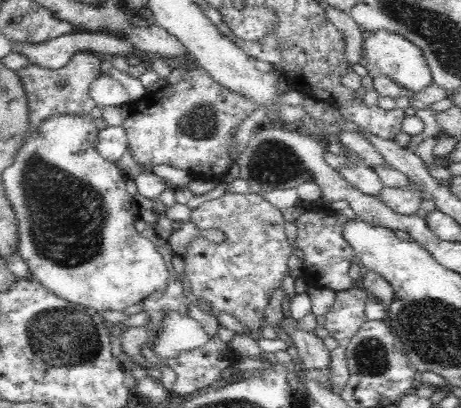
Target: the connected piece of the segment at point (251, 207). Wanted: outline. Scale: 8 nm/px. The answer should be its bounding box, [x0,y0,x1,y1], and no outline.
[182,192,291,331]

